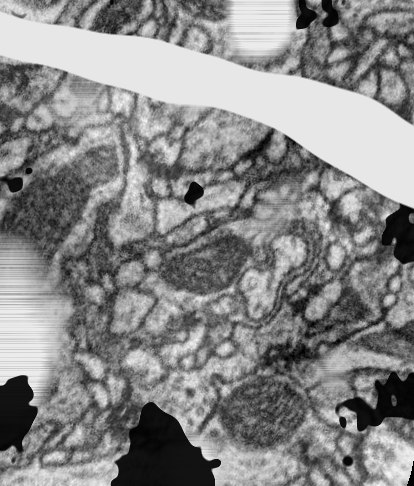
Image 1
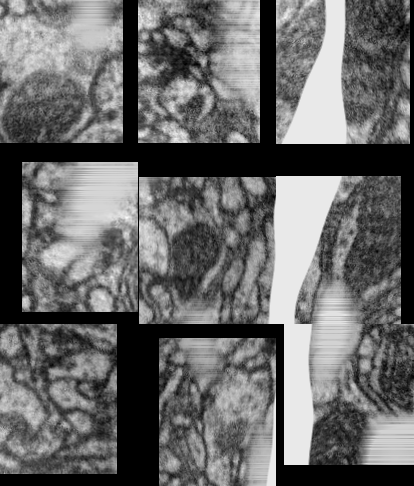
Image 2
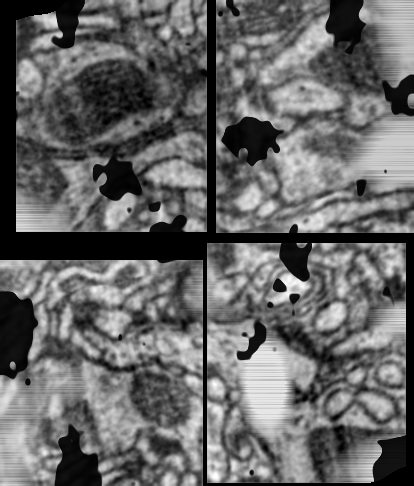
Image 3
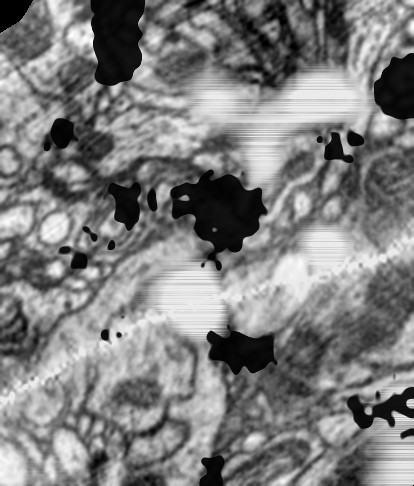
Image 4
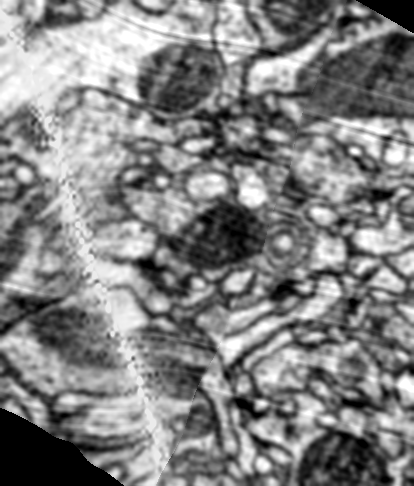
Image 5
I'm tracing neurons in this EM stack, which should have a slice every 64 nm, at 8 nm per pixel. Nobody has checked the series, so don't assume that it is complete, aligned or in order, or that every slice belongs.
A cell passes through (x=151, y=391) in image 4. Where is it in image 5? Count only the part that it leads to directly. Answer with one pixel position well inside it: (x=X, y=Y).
(x=350, y=365)

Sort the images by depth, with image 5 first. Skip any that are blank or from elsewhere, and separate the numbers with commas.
5, 1, 2, 3, 4

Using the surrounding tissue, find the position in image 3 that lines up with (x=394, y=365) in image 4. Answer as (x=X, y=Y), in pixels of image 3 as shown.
(x=110, y=45)

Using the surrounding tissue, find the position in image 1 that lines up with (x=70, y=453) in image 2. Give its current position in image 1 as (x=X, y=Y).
(x=408, y=26)

